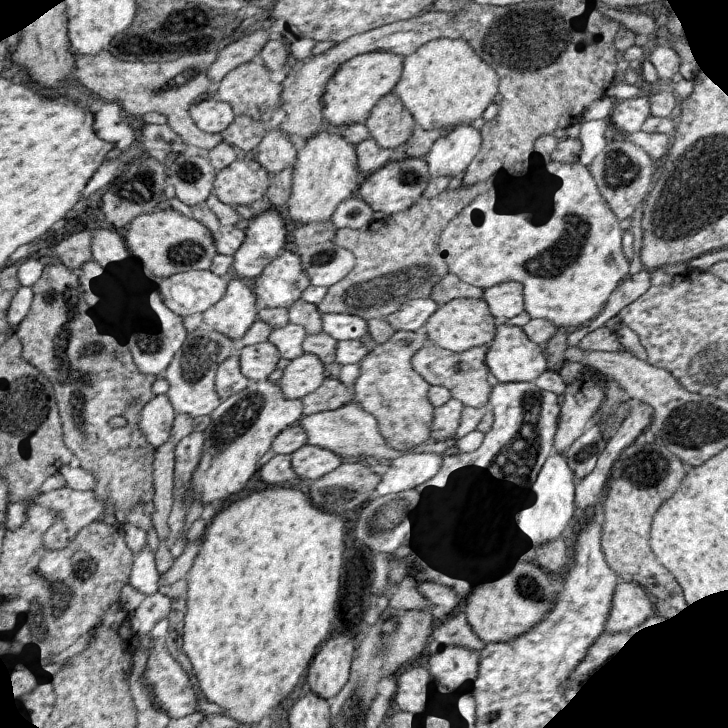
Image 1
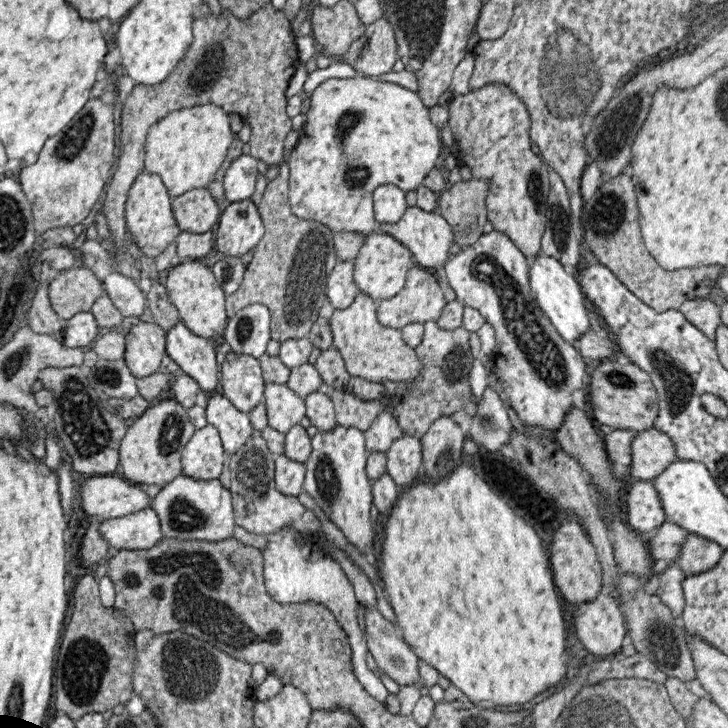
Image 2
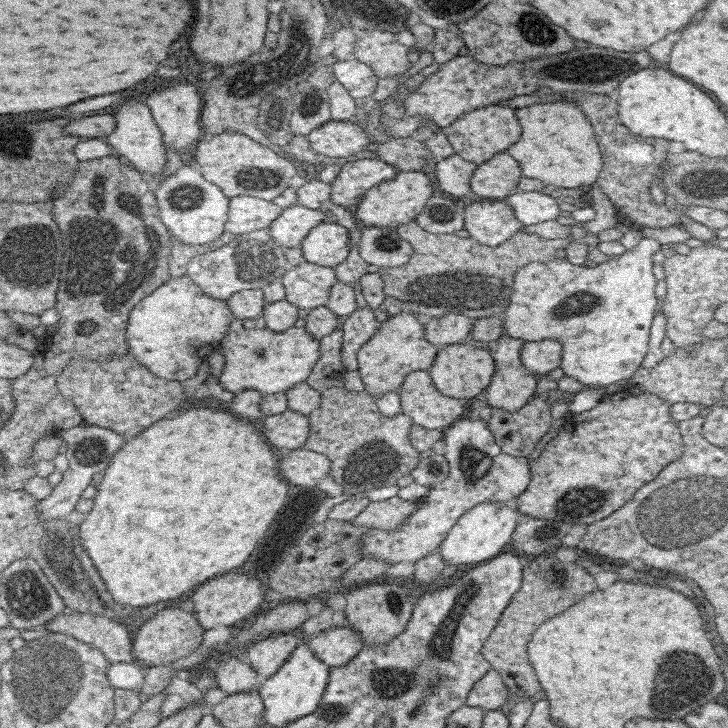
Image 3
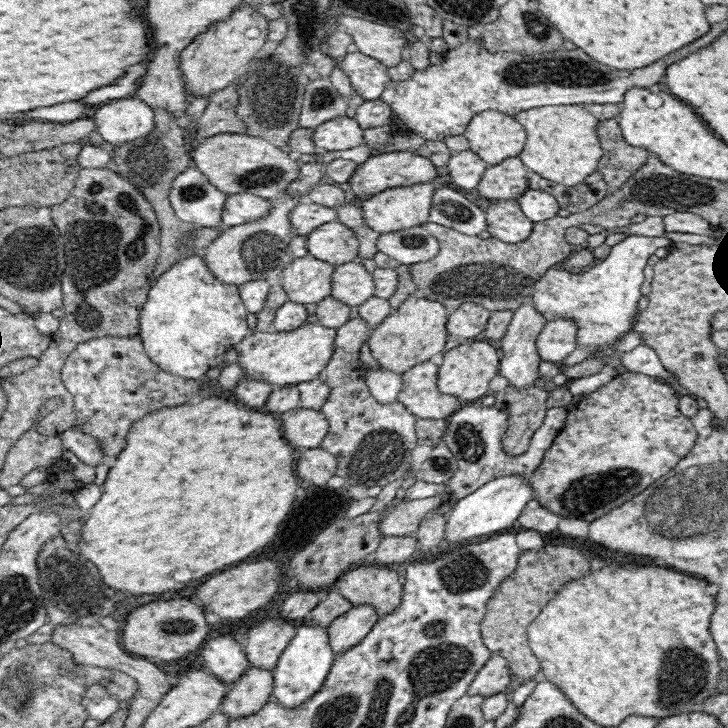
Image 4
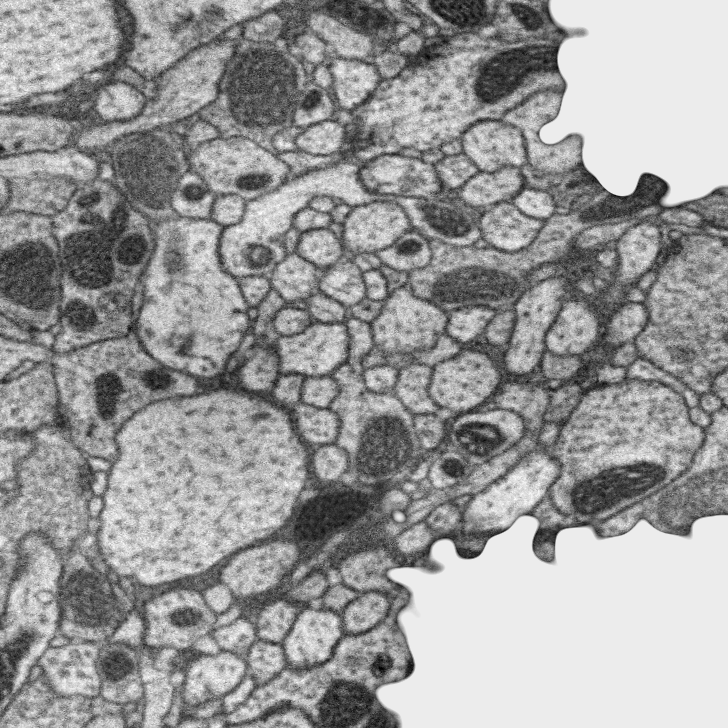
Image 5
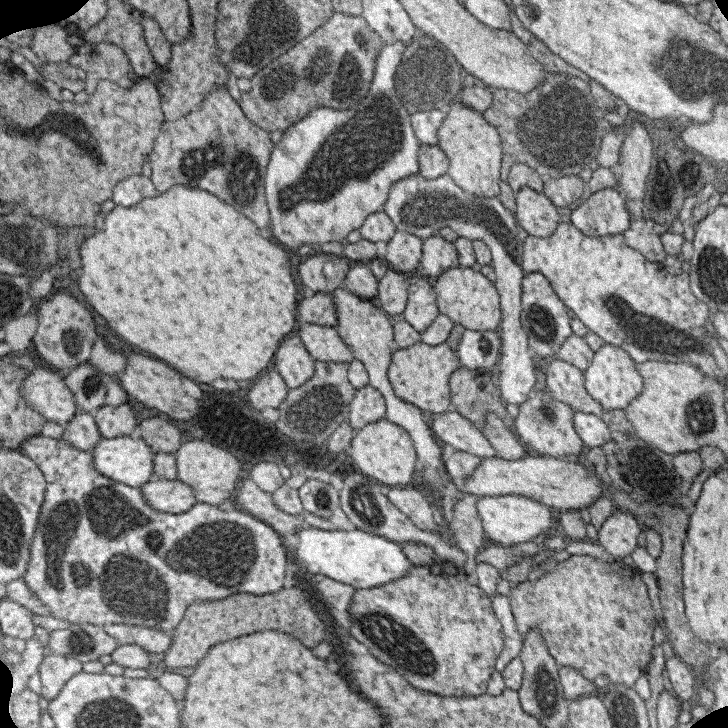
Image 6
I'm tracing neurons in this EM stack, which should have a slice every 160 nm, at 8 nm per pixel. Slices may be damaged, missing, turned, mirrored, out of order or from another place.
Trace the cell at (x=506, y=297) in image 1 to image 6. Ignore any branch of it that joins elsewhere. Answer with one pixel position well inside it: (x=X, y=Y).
(x=509, y=519)

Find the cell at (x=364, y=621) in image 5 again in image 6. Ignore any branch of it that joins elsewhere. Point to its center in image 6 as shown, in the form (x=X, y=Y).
(x=168, y=495)

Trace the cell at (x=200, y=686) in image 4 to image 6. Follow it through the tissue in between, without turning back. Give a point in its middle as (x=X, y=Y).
(x=49, y=393)

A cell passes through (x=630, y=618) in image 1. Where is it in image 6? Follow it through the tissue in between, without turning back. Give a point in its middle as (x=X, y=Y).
(x=153, y=641)

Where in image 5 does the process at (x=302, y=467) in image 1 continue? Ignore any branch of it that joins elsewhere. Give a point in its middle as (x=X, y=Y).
(x=316, y=427)

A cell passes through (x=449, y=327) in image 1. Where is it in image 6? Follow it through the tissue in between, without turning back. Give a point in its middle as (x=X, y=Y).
(x=383, y=451)

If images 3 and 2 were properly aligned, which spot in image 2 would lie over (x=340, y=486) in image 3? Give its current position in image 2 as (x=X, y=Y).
(x=467, y=399)

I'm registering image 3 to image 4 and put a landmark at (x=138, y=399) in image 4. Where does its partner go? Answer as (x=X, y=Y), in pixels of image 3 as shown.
(x=132, y=400)

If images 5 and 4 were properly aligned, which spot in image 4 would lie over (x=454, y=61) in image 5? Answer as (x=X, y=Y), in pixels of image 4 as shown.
(x=465, y=60)

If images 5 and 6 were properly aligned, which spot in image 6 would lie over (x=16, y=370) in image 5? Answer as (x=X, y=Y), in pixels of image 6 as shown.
(x=189, y=56)

